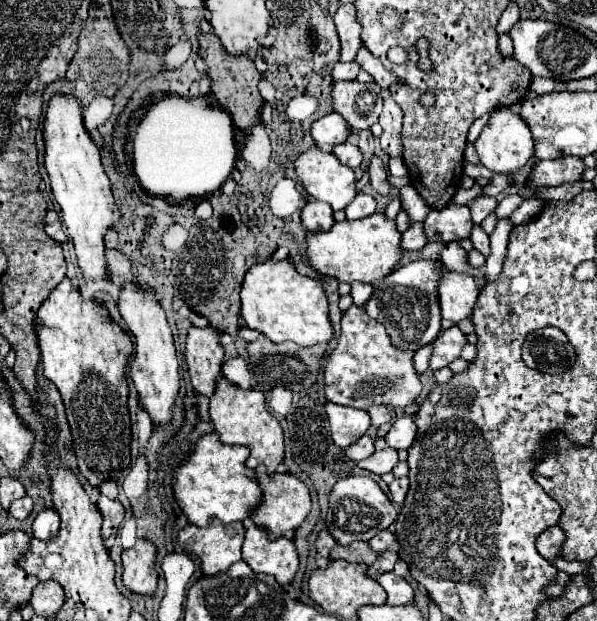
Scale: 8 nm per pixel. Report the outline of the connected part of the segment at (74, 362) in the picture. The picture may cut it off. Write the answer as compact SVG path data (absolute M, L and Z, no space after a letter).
M65 278L41 304L37 312L37 336L43 360L43 374L59 388L65 404L79 474L83 474L93 488L99 488L107 480L119 482L131 468L131 420L127 410L125 376L125 368L133 352L131 338L115 322L109 320L101 304L97 304L95 300L81 298L79 290L71 286L69 278Z

